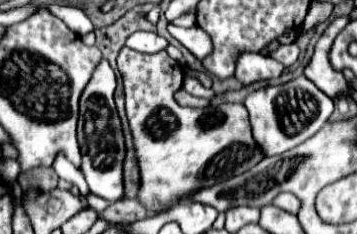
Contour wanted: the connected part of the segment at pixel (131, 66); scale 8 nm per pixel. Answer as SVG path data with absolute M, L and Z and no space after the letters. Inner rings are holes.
M123 48L117 66L125 84L127 118L141 168L139 200L147 208L163 212L175 204L179 194L239 176L265 158L251 136L243 104L183 108L175 102L173 94L183 84L183 68L167 52L141 54Z

